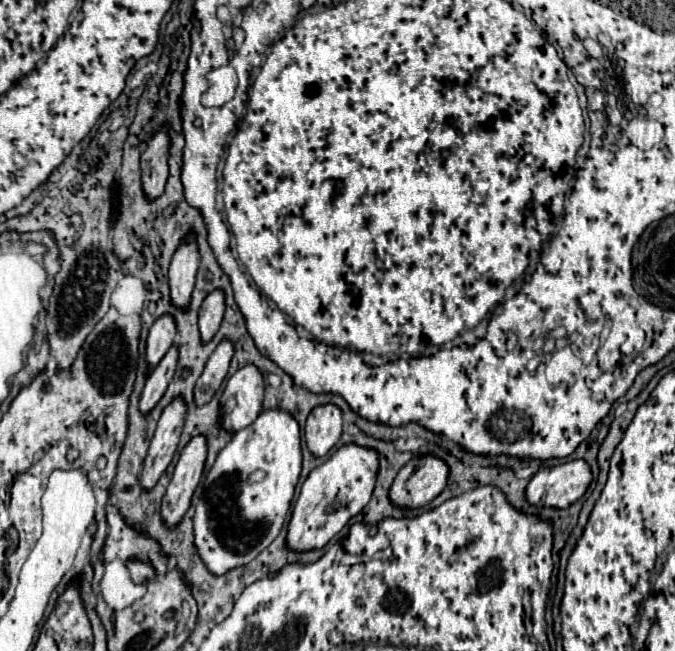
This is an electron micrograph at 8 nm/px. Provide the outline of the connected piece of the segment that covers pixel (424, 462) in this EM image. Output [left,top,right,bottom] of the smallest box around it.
[390,454,448,508]

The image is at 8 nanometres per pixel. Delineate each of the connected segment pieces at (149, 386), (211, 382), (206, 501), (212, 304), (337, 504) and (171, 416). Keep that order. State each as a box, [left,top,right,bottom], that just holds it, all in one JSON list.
[[140,346,176,414],[194,340,232,404],[194,408,302,576],[200,290,224,342],[288,444,378,550],[140,396,186,488]]

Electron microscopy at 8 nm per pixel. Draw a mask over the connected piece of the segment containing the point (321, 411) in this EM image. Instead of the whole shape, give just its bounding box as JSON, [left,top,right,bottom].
[306,404,342,456]

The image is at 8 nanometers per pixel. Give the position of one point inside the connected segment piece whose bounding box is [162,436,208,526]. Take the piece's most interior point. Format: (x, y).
(188, 472)

